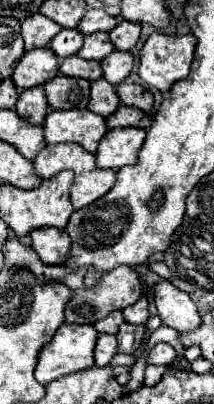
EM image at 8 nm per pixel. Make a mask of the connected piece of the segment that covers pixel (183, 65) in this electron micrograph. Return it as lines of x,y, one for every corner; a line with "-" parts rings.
152,34
140,52
138,76
148,84
166,94
174,82
190,74
190,64
194,58
196,38
188,36
168,36

